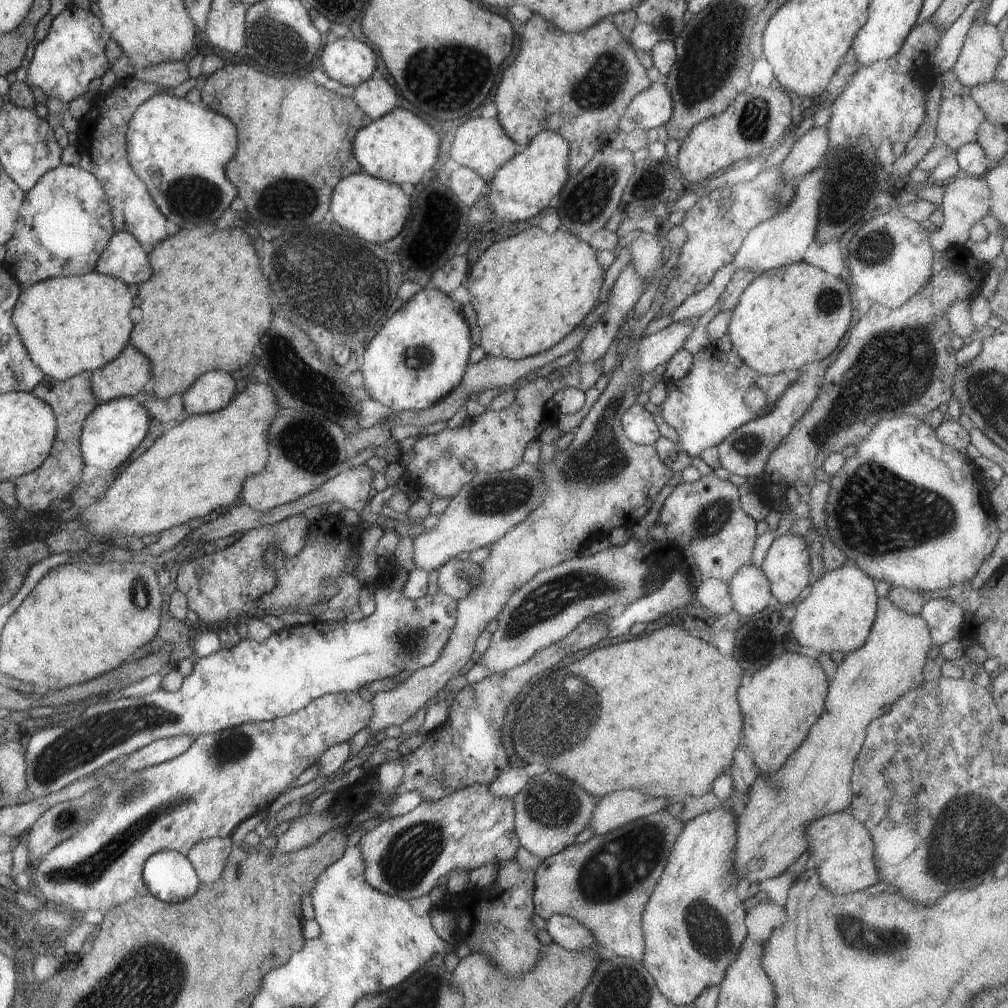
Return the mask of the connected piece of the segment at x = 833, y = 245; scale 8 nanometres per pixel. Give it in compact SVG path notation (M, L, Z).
M839 239L818 244L814 240L805 248L802 261L827 272L837 274L837 268L845 268L846 262L839 251Z

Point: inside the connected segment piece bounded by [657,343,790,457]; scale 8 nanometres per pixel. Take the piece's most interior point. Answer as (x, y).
(708, 403)

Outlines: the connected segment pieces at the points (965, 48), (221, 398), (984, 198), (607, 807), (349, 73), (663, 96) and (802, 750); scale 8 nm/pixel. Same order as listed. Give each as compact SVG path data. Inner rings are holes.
M978 17L971 21L951 69L953 76L964 89L991 81L995 76L995 66L999 64L999 58L1005 56L1003 33L995 25L981 21Z
M206 372L193 380L191 386L181 394L183 410L187 416L217 412L231 402L240 385L228 372Z
M959 174L947 183L942 184L943 198L941 198L942 223L937 232L929 233L929 244L934 252L943 252L952 245L963 245L968 239L971 226L979 223L981 218L989 215L989 196L991 190L982 177Z
M631 789L611 792L599 800L588 824L595 836L607 834L609 830L648 814L664 811L671 804L665 796L647 796Z
M339 38L323 46L321 68L331 80L354 87L375 70L375 53L357 39Z
M665 78L650 83L649 88L636 94L627 105L627 110L619 117L618 131L648 131L650 128L664 125L673 110L673 100L667 90Z
M887 596L877 599L875 618L867 640L853 652L846 652L841 664L836 665L833 680L828 681L823 712L809 729L805 740L787 757L779 770L771 774L759 773L747 792L747 803L736 816L737 844L734 848L733 874L739 880L760 882L785 872L803 851L807 851L809 844L805 830L811 820L849 809L851 771L862 747L866 726L873 719L883 716L883 706L923 682L923 665L928 661L926 655L931 644L929 628L919 614L911 616L895 608Z

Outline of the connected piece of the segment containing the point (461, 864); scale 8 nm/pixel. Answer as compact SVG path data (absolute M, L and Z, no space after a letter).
M473 784L473 786L467 786L467 788L455 790L455 792L451 792L451 794L447 794L445 798L441 798L441 800L436 800L435 802L422 800L415 808L405 814L393 816L380 822L376 821L371 824L369 830L359 838L357 843L359 854L361 854L361 858L363 858L363 862L365 863L365 868L363 868L363 878L365 878L365 882L370 884L373 890L378 890L383 894L387 894L387 896L398 896L403 900L411 900L423 895L428 895L431 888L433 888L435 884L443 881L447 874L449 874L451 870L455 870L455 868L470 871L479 868L479 866L483 866L483 864L499 865L499 862L503 862L503 860L514 860L515 852L517 852L519 846L520 844L514 831L514 806L512 799L491 796L491 792L487 792L487 785L481 786L481 784Z

